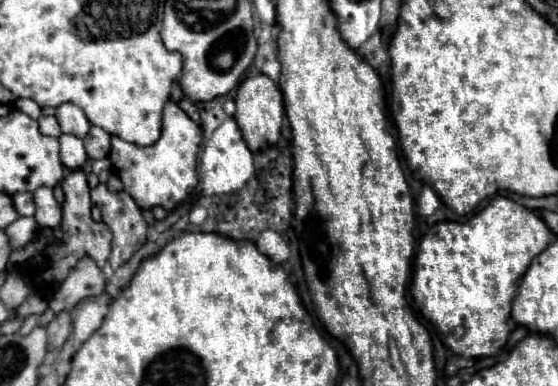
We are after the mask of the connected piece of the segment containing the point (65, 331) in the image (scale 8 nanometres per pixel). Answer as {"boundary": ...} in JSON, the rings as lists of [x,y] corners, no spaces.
{"boundary":[[[60,311],[56,313],[56,317],[48,323],[46,331],[48,331],[48,349],[60,349],[64,345],[64,341],[70,335],[70,313],[68,311]]]}

